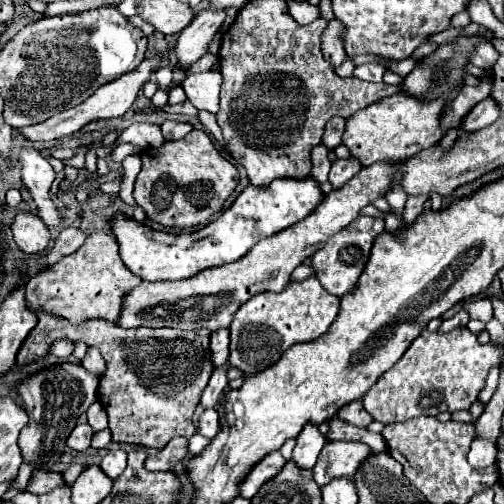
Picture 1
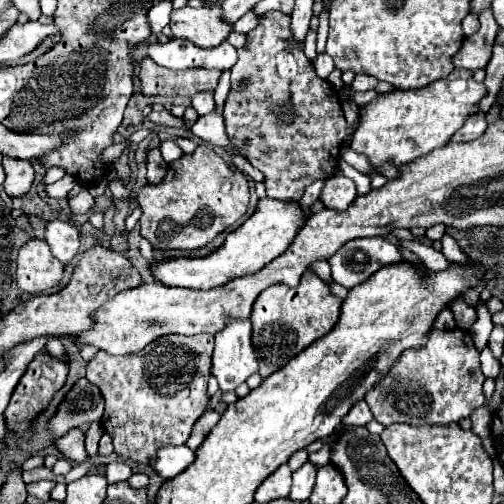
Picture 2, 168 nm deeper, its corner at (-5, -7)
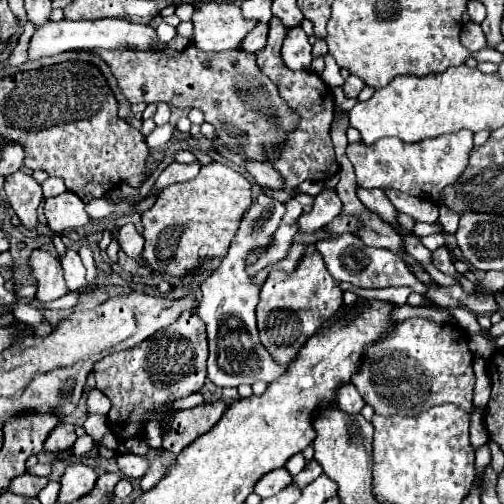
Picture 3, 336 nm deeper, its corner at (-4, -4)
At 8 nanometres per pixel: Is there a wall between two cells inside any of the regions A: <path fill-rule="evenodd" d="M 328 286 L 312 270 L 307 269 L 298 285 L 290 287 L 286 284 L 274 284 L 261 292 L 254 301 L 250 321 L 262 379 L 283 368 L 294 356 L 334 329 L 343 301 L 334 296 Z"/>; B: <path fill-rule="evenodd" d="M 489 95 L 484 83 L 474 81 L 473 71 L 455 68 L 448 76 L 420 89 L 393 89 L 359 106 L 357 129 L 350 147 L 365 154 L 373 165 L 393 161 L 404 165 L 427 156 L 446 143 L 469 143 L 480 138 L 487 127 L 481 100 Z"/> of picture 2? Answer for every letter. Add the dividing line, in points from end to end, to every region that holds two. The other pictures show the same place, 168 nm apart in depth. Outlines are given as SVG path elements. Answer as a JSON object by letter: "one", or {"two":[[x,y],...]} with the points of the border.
{"A":"one","B":{"two":[[483,112],[472,115],[449,138],[449,142]]}}

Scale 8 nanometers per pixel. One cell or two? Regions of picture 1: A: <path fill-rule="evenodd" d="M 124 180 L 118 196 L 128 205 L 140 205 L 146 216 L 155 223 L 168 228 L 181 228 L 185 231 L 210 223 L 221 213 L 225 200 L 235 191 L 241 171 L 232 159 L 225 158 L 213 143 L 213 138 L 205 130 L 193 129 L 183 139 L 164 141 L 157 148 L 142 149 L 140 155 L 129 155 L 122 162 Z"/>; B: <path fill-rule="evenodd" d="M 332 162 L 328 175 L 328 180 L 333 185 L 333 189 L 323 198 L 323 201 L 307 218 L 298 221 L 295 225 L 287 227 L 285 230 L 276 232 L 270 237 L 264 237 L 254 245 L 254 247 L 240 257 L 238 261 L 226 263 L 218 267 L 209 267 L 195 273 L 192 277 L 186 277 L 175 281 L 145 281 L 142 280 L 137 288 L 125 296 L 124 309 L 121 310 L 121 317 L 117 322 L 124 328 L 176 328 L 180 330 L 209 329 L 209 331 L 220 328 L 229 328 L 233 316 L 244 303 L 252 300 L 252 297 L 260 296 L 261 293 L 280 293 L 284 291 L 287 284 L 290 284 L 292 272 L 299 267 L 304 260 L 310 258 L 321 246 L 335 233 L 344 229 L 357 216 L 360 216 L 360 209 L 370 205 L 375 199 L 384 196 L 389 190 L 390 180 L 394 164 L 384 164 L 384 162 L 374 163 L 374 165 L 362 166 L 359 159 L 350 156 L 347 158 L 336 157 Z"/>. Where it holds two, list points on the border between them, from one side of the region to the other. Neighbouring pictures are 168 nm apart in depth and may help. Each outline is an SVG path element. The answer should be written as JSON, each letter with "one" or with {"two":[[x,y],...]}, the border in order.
{"A":{"two":[[140,155],[141,166],[135,177],[131,192],[136,203]]},"B":{"two":[[362,166],[339,188],[333,188]]}}

